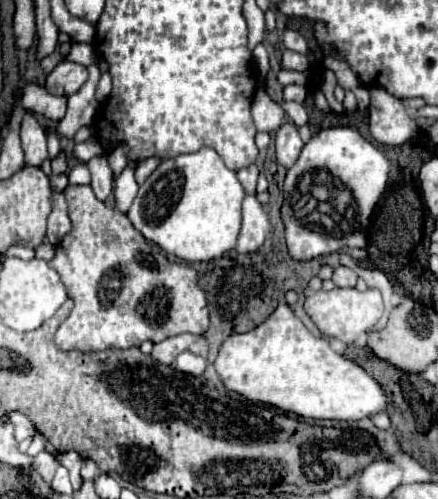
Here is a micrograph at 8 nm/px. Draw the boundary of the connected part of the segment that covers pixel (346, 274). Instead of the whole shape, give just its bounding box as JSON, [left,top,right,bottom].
[332,266,358,286]

